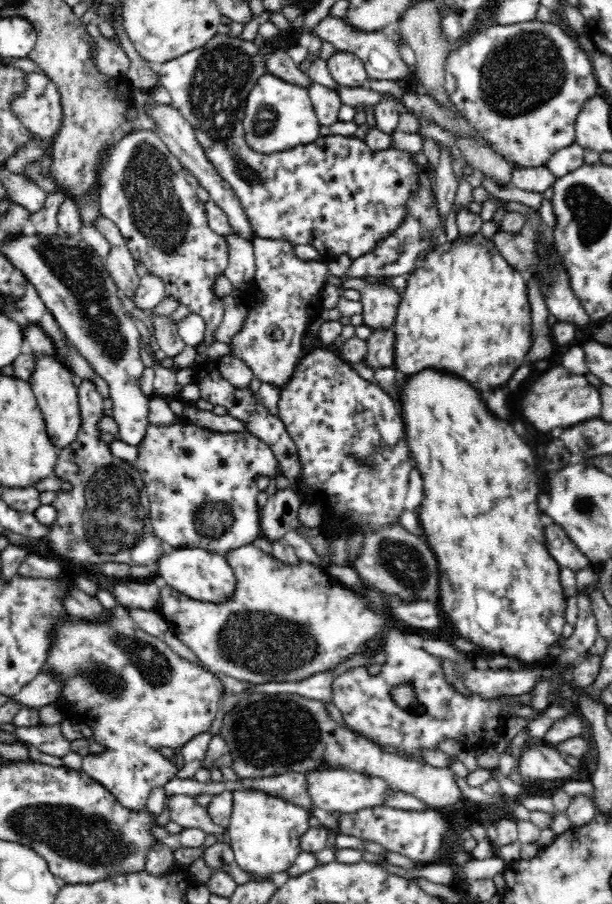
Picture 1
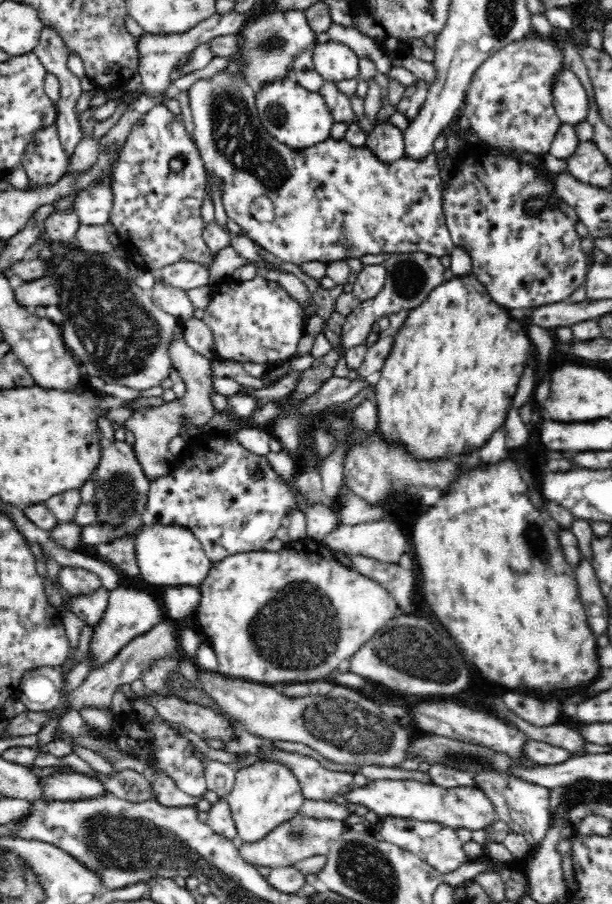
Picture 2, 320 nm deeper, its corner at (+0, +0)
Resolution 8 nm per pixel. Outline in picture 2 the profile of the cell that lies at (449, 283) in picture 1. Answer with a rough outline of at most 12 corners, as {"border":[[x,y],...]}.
{"border":[[473,274],[407,312],[374,401],[414,461],[478,450],[532,347]]}

